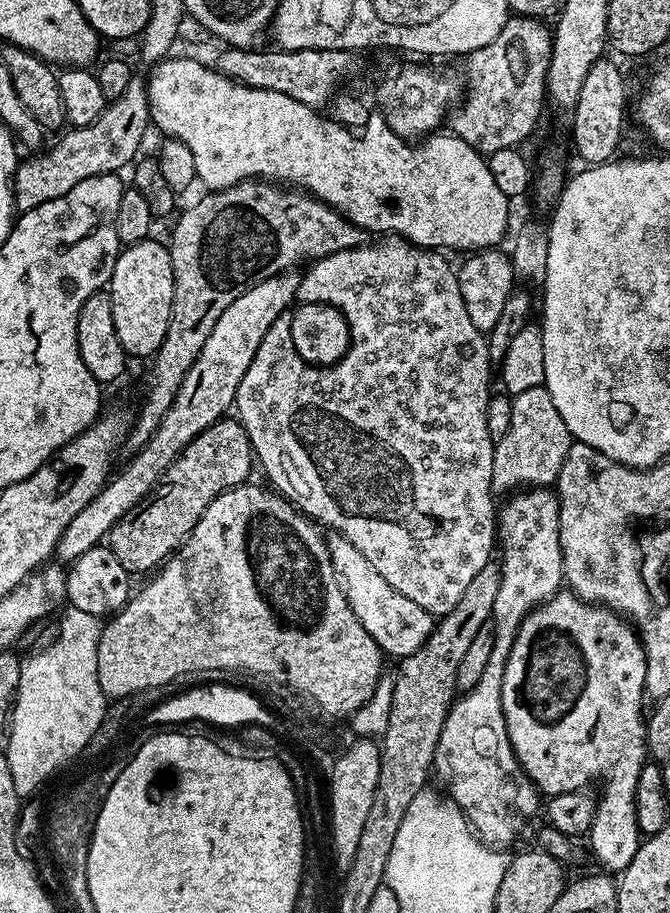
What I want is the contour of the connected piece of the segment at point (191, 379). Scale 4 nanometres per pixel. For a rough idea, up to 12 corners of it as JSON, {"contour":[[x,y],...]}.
{"contour":[[301,273],[250,286],[222,310],[152,437],[56,544],[77,560],[235,405]]}

